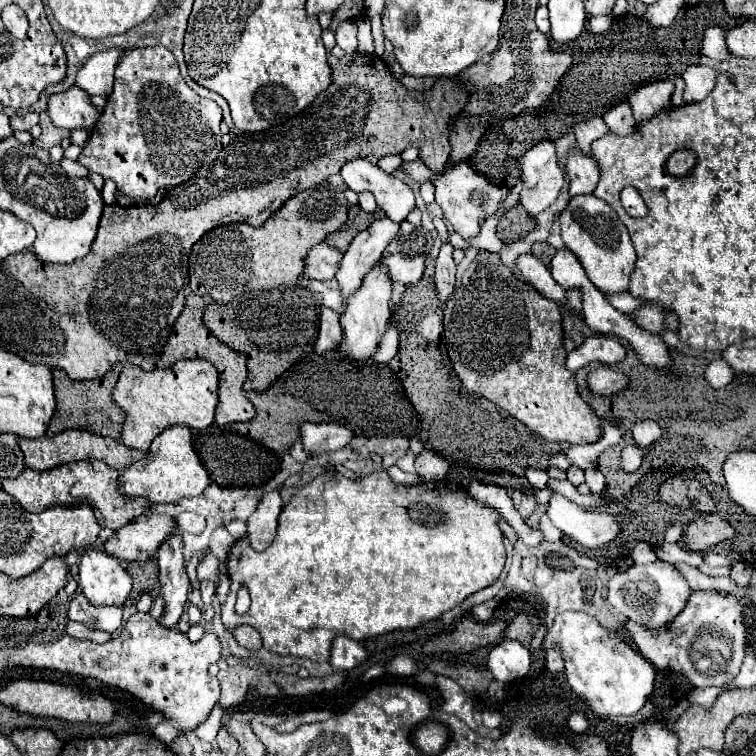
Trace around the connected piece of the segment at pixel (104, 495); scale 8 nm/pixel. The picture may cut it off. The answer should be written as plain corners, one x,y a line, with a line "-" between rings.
102,461
66,463
66,465
54,467
50,471
24,469
24,473
20,477
16,477
12,481
4,481
4,491
8,491
12,497
16,497
26,511
34,511
34,513
44,511
52,505
70,507
70,505
88,503
88,505
94,507
100,525
108,527
112,531
132,523
136,517
150,511
150,501
148,499
130,499
130,497
124,497
120,493
116,469
104,465

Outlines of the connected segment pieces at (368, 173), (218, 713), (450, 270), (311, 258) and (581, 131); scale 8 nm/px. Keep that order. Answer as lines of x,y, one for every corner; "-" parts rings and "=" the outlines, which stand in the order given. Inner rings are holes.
368,159
348,161
340,169
340,177
348,189
354,193
370,191
376,197
378,207
386,211
392,221
402,223
406,215
416,207
414,193
400,179
384,173
380,167
372,165
=
216,705
216,707
212,709
208,721
206,721
204,725
200,725
194,733
196,733
200,739
204,739
204,741
212,741
212,739
216,737
218,729
220,729
220,721
222,721
222,717
224,717
224,709
222,709
220,705
=
442,245
438,259
436,259
436,273
434,273
434,285
436,285
436,293
438,293
438,301
444,307
448,303
448,297
452,297
454,293
454,275
456,275
456,265
452,261
452,245
=
318,243
312,247
312,251
306,257
306,273
310,279
320,279
328,281
334,279
338,267
340,267
342,253
326,243
=
602,119
582,121
582,123
574,125
574,135
576,135
578,149
580,149
586,157
590,157
590,159
594,159
594,161
596,161
596,157
592,155
590,145
592,145
592,141
594,141
594,139
598,139
598,137
602,137
602,135
606,135
606,133
608,133
608,127
604,125
604,121
602,121

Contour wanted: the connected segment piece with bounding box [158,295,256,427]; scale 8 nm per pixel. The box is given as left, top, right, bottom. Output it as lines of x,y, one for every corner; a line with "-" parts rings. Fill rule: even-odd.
200,295
186,297
186,307
180,313
180,317
176,319
174,331
172,331
172,335
170,335
166,347
164,347
164,353
158,361
158,367
172,367
180,359
206,359
206,361
216,365
216,369
220,373
220,403
218,403
218,409
216,409
216,425
218,427
224,427
224,425
230,425
230,423
240,423
240,421
250,421
256,415
256,409
248,401
246,391
244,391
244,383
246,383
246,377
248,377
246,357
244,357
244,353
234,351
228,345
220,343
204,327

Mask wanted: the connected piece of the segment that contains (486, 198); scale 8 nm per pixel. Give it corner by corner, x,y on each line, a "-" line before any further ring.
412,161
412,163
406,163
402,165
402,169
418,183
424,183
424,181
432,181
436,185
436,203
444,209
444,215
446,219
452,223
454,231
460,233
464,239
470,239
470,237
476,237
480,233
480,225
496,215
496,211
500,209
502,201
506,199
508,195
508,189
506,187
498,187
498,185
492,185
488,179
484,179
482,175
478,175
468,163
460,163
452,169
446,169
444,173
440,175
434,175
430,173
428,167
424,167
422,161

